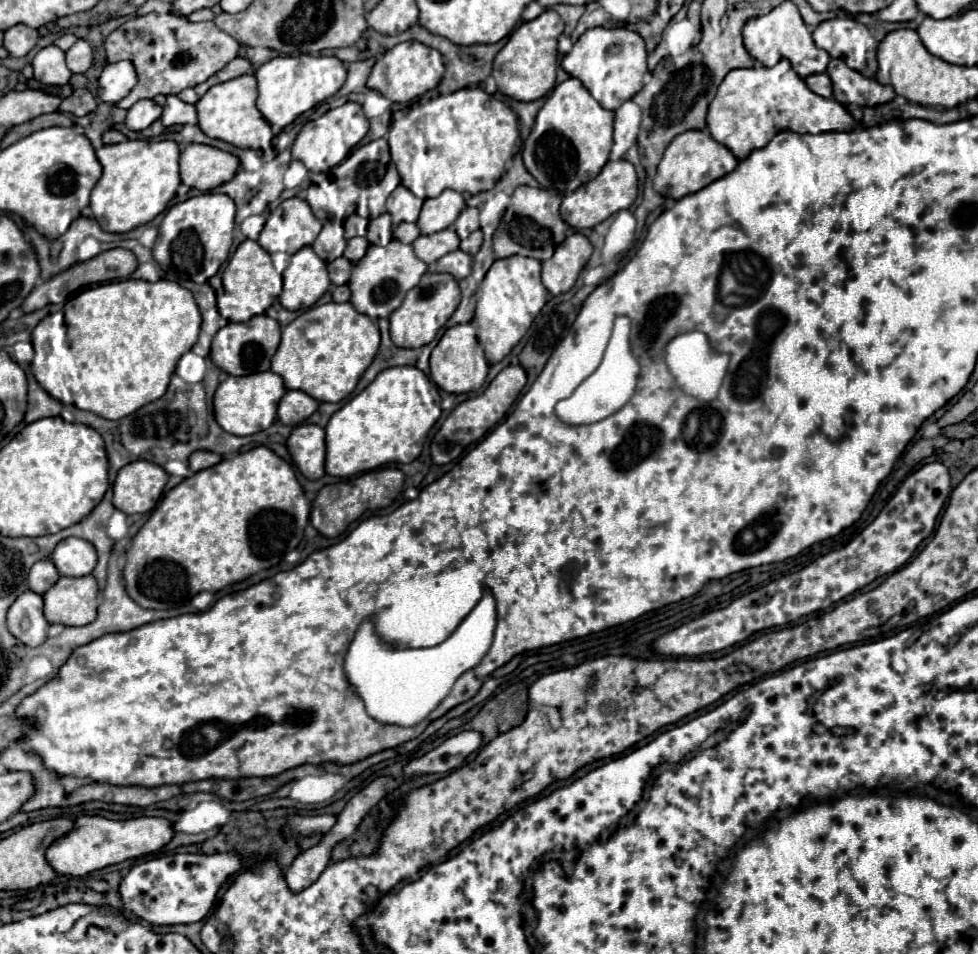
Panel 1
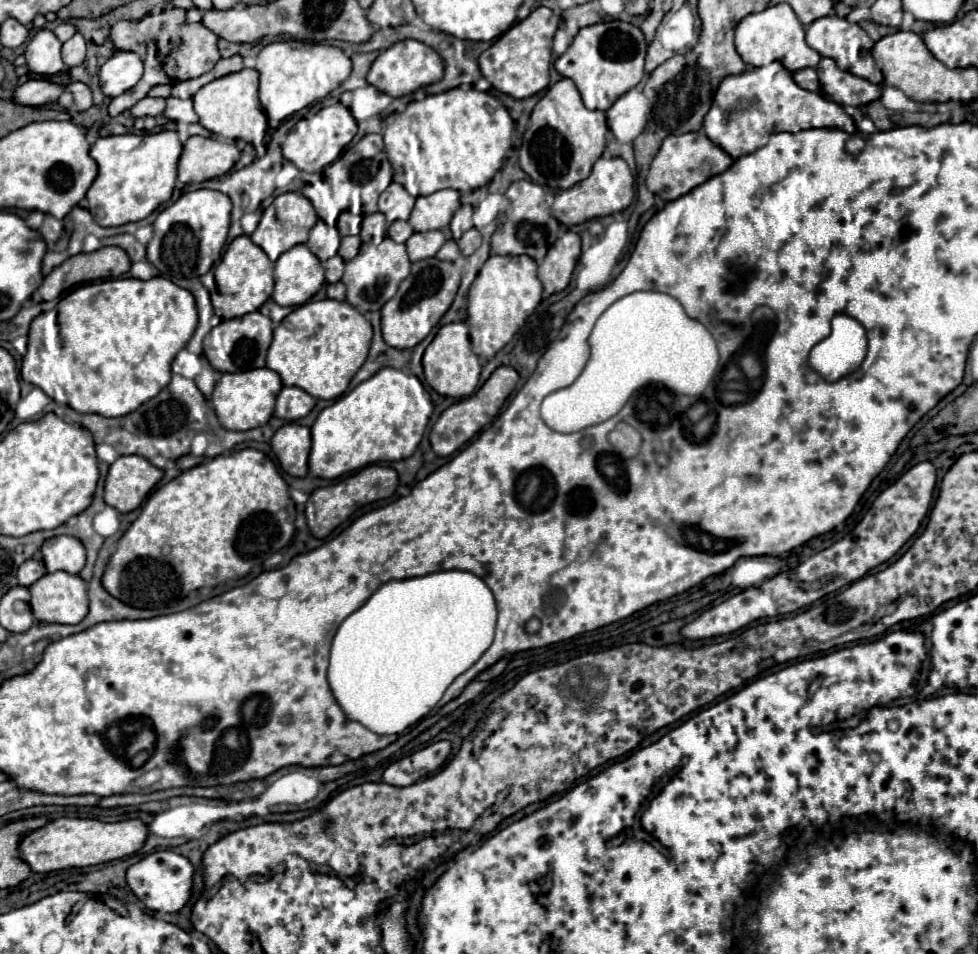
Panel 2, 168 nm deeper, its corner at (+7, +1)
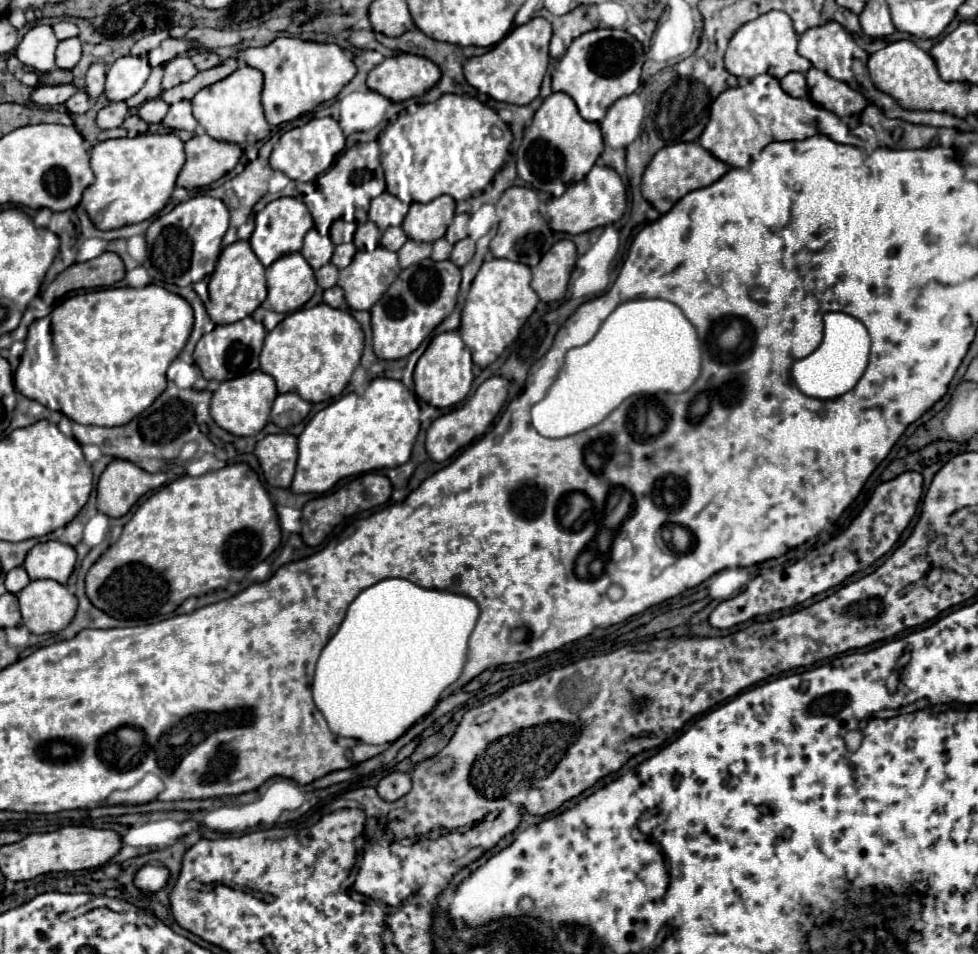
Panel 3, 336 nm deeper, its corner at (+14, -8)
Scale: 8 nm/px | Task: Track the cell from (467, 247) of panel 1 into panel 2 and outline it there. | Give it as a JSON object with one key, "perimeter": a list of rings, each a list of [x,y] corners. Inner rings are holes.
{"perimeter":[[[476,228],[468,230],[460,240],[458,240],[458,246],[460,246],[460,252],[462,256],[470,256],[478,246],[480,246],[480,232]]]}

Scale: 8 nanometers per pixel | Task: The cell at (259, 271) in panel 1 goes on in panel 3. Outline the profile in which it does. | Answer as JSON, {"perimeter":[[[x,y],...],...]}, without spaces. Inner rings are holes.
{"perimeter":[[[235,241],[229,247],[223,249],[217,267],[209,279],[209,299],[215,305],[213,307],[213,323],[235,323],[245,317],[249,317],[267,297],[267,283],[265,283],[265,267],[261,267],[261,261],[257,255],[253,255],[253,249],[249,247],[249,241]]]}

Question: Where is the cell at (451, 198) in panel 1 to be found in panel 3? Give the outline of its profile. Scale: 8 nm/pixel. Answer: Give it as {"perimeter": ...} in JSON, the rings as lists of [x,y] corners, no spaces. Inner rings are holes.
{"perimeter":[[[441,195],[431,203],[413,203],[401,227],[409,239],[433,243],[445,235],[453,217],[455,201],[449,195]]]}

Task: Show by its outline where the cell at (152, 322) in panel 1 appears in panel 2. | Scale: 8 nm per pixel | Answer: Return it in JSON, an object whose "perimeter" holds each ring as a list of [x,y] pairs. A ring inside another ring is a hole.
{"perimeter":[[[162,276],[150,280],[115,278],[85,283],[64,296],[50,312],[42,312],[32,320],[20,376],[42,388],[54,402],[68,405],[76,412],[100,414],[106,418],[124,416],[168,386],[172,374],[170,364],[192,338],[196,322],[194,296]]]}

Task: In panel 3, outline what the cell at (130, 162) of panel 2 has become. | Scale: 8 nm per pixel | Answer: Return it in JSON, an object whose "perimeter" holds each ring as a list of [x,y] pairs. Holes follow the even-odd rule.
{"perimeter":[[[143,133],[137,137],[99,141],[91,149],[91,169],[95,173],[95,181],[85,189],[81,205],[95,227],[103,231],[141,223],[157,215],[167,205],[183,163],[183,141],[175,133]]]}

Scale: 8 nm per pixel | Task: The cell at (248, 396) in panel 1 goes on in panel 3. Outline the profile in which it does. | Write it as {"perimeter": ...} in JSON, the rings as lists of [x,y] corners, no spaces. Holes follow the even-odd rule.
{"perimeter":[[[257,369],[257,371],[251,371],[249,375],[223,381],[219,385],[219,389],[213,393],[213,399],[211,399],[211,417],[219,427],[223,427],[233,435],[239,435],[239,437],[257,435],[269,421],[269,411],[275,397],[277,397],[277,387],[273,377]]]}

